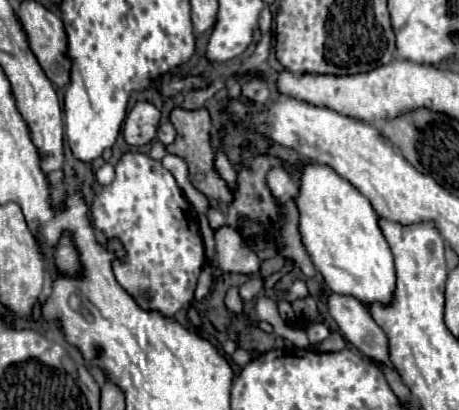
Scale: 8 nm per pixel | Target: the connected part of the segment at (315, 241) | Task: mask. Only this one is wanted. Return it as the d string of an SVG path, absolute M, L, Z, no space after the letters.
M306 165L300 177L300 193L298 193L298 209L300 209L300 233L308 255L312 257L316 269L324 275L324 281L330 291L346 297L358 299L364 307L374 303L386 307L394 301L396 289L396 269L394 259L388 247L388 241L380 229L378 215L372 209L370 201L356 191L348 181L338 177L326 165Z

